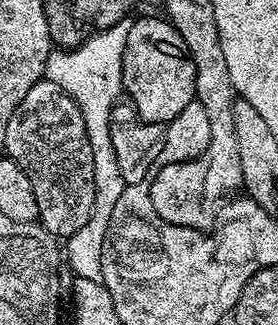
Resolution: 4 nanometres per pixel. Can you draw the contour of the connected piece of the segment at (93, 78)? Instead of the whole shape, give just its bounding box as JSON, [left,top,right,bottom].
[45,16,134,280]

